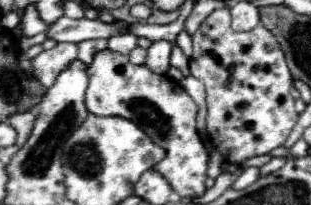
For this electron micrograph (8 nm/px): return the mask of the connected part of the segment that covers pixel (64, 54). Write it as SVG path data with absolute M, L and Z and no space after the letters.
M57 44L55 48L41 52L33 60L33 66L37 72L35 78L39 80L39 84L43 84L45 88L51 88L59 70L63 70L63 66L67 66L67 62L77 58L77 50L79 50L77 44Z

